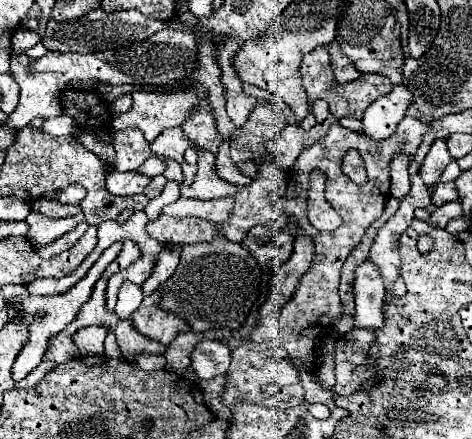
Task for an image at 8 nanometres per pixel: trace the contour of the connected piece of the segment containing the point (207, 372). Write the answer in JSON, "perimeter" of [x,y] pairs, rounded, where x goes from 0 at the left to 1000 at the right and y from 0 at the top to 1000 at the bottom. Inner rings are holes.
{"perimeter":[[[466,777],[419,781],[407,800],[407,841],[415,863],[441,868],[458,854],[475,854],[487,827],[487,795]]]}

